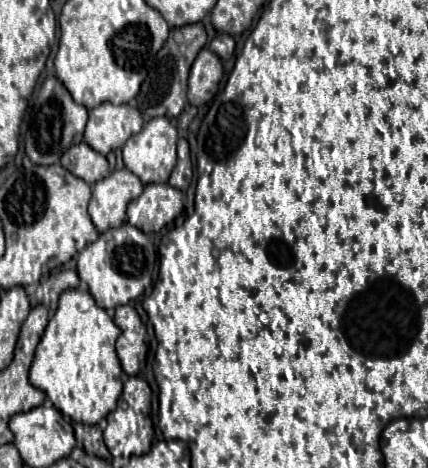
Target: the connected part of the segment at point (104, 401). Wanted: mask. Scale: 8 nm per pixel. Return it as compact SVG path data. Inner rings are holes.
M66 290L60 296L58 310L50 318L46 332L36 348L34 364L30 368L30 384L46 392L54 408L60 410L70 420L88 424L88 426L98 424L102 418L108 416L108 412L114 410L114 404L118 402L118 396L122 394L122 366L114 348L118 336L120 336L120 328L112 322L106 310L94 304L94 298L86 290Z

